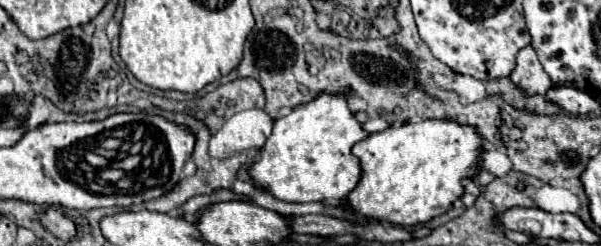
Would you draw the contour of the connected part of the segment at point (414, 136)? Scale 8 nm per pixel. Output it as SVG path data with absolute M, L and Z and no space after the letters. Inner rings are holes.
M425 119L421 123L403 123L399 127L373 133L353 147L353 155L361 159L361 181L345 199L357 213L373 221L383 219L405 227L427 223L449 211L451 205L463 197L465 189L461 183L479 173L483 145L485 139L477 129L473 129L473 125L461 125L453 119Z

